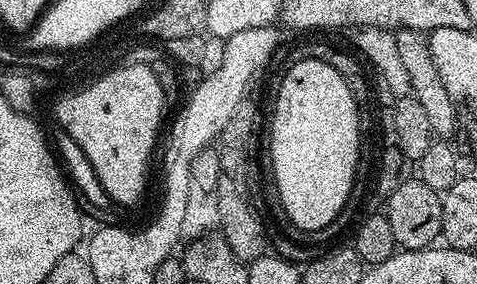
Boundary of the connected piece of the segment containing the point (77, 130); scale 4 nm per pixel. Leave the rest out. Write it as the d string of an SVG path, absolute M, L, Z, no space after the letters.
M131 65L109 71L95 84L93 91L78 93L77 99L64 99L61 120L56 126L83 149L110 200L129 207L145 195L149 158L161 131L165 106L167 100L152 67Z

